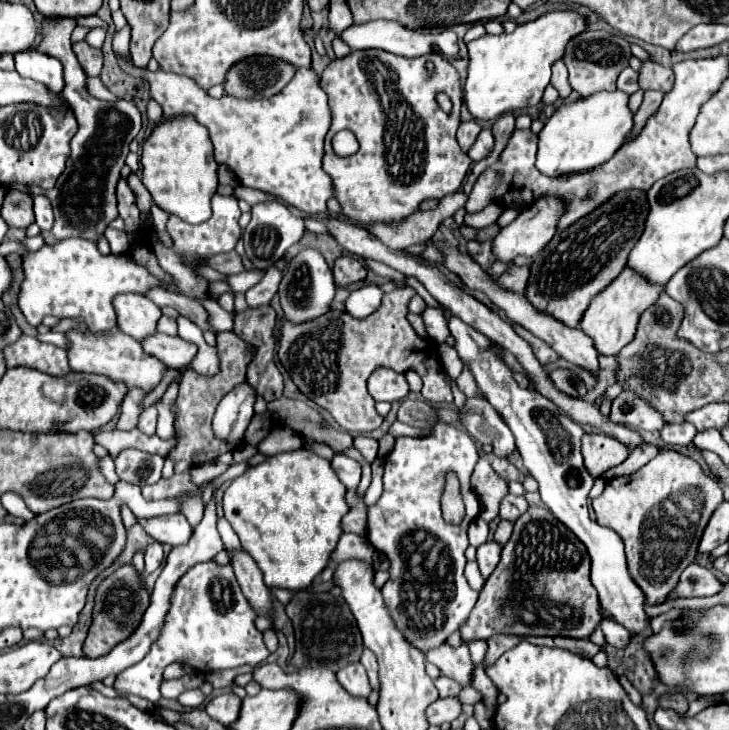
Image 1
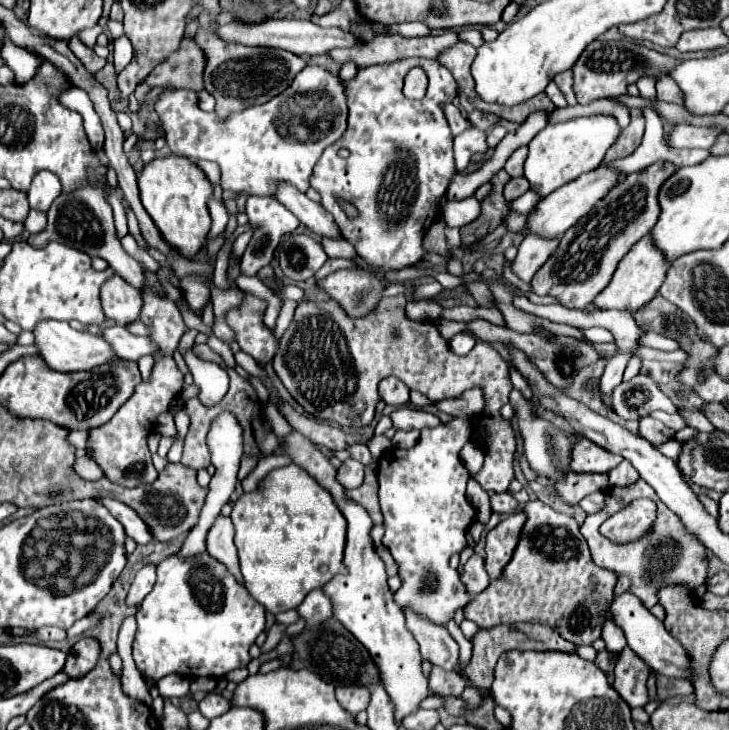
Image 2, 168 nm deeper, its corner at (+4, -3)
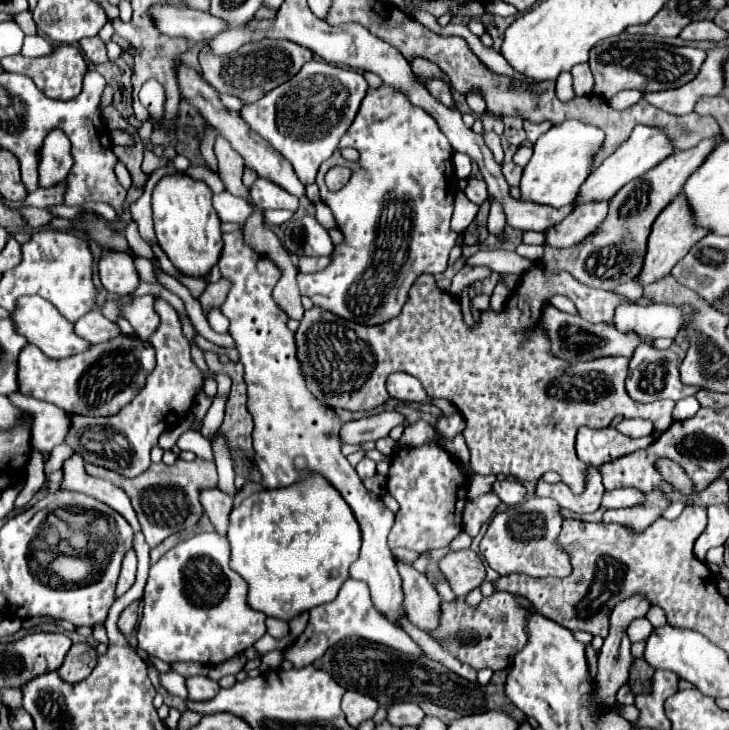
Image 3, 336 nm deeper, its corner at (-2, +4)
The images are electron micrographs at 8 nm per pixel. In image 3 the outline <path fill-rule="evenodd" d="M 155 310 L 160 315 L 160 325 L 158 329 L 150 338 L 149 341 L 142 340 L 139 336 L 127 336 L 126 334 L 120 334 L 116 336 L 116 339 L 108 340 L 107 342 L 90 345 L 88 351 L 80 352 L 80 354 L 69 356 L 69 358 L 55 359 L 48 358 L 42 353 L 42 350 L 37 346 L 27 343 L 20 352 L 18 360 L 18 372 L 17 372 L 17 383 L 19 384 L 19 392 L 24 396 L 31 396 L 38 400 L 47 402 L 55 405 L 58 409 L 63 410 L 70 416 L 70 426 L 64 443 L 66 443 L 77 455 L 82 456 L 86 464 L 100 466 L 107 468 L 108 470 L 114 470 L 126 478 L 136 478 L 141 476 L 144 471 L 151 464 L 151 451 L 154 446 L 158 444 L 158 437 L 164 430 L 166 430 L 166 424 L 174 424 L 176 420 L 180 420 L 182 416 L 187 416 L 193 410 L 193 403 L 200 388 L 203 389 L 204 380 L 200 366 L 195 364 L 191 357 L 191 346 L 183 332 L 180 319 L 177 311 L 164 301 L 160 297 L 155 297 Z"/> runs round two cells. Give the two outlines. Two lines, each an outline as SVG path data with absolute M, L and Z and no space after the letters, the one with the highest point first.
M155 297L155 310L160 315L160 325L150 338L154 345L156 366L148 376L146 385L135 396L134 400L112 416L70 416L70 426L64 443L66 443L77 455L82 456L86 464L100 466L108 470L114 470L126 478L141 476L151 464L151 451L158 444L158 437L166 424L174 424L182 416L187 416L193 410L193 403L200 388L203 389L204 380L200 366L195 364L191 357L191 346L183 332L177 311L160 297Z
M120 334L116 339L90 345L88 351L69 356L69 358L48 358L37 346L27 343L20 352L18 360L17 383L19 392L38 400L55 405L68 414L86 416L112 416L128 405L146 385L148 376L156 366L155 349L150 341L139 336Z

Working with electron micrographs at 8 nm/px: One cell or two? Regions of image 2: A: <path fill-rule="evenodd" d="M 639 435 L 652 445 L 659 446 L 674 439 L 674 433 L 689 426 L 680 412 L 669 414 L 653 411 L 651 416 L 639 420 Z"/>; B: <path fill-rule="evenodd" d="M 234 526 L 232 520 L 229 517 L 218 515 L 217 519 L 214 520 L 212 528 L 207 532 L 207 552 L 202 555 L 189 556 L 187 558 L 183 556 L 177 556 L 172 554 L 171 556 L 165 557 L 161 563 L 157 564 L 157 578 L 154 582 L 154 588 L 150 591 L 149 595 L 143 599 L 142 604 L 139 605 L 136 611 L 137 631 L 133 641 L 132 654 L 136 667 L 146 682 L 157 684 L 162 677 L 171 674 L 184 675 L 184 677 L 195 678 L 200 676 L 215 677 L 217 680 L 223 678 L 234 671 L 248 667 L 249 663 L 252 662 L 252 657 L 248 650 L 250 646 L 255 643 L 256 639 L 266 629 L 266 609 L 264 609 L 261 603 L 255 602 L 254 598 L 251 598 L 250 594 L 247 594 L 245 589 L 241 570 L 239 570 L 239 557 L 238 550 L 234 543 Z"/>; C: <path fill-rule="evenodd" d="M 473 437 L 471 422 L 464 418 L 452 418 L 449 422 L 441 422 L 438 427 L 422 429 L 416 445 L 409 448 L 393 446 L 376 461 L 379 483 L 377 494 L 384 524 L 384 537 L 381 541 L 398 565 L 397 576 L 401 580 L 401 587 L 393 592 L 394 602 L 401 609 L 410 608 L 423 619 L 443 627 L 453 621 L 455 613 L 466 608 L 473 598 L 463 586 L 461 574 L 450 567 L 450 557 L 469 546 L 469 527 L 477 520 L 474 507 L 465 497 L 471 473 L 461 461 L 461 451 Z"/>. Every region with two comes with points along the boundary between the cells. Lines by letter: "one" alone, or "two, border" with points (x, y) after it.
A: two, border (650, 416), (659, 419), (674, 432)
B: two, border (206, 552), (221, 562), (235, 580), (243, 585)
C: one

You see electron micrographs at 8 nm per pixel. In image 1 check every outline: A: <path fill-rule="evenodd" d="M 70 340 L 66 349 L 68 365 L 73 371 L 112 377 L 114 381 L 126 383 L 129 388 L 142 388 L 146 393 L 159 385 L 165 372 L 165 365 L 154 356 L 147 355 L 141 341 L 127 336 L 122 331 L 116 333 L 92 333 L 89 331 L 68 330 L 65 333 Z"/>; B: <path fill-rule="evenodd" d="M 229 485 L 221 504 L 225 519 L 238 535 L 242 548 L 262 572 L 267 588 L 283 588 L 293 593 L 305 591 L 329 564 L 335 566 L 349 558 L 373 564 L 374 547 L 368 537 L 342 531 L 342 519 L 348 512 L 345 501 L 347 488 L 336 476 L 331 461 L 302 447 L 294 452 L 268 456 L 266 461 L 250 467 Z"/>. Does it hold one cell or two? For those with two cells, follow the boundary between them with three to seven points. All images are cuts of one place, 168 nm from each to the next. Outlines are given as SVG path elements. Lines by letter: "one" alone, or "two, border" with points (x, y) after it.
A: one
B: two, border (343, 533), (330, 555), (330, 563)

